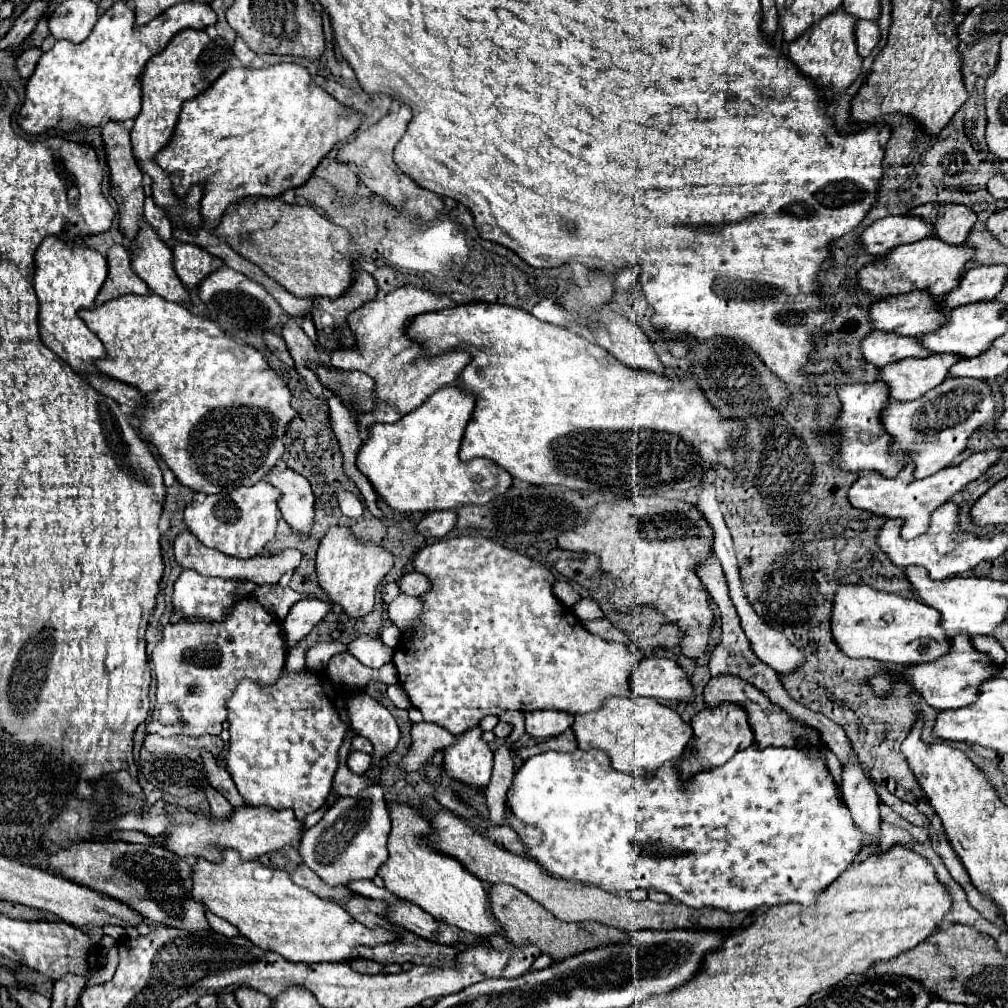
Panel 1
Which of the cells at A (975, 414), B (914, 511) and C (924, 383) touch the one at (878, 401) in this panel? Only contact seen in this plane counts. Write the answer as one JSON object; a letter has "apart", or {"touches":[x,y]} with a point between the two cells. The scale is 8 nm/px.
{"A":{"touches":[891,433]},"B":{"touches":[883,474]},"C":{"touches":[888,387]}}

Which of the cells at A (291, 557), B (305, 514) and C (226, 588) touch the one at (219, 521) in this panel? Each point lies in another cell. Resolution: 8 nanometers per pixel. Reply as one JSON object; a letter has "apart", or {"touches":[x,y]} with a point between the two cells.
{"A":{"touches":[216,548]},"B":{"touches":[279,497]},"C":"apart"}

